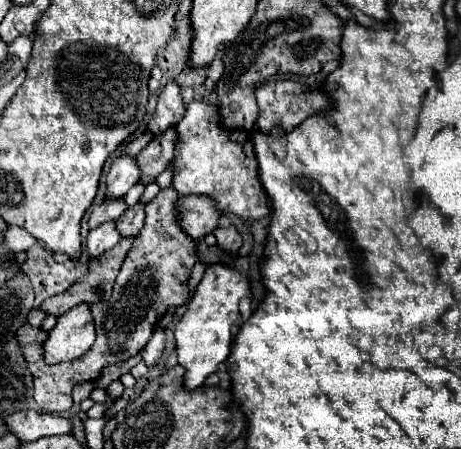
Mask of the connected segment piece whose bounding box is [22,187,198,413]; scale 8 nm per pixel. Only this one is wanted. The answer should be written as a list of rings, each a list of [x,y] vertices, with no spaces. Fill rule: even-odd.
[[[174,187],[162,189],[148,205],[144,227],[132,243],[122,269],[114,281],[114,291],[108,301],[92,303],[90,313],[96,323],[94,345],[78,359],[46,365],[42,361],[42,345],[32,345],[32,349],[22,349],[30,373],[34,375],[34,401],[42,411],[66,413],[72,407],[72,389],[78,383],[94,381],[100,377],[102,367],[126,361],[142,351],[142,347],[152,337],[158,319],[166,313],[170,305],[184,305],[188,291],[188,277],[198,261],[194,241],[186,237],[174,223],[174,201],[178,193]]]

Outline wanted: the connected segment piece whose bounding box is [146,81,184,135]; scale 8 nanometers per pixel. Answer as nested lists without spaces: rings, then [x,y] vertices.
[[[170,81],[164,91],[158,97],[158,107],[154,117],[148,123],[148,131],[152,135],[160,135],[164,133],[168,127],[172,127],[174,123],[178,123],[182,119],[184,113],[184,103],[182,103],[182,95],[180,95],[180,87]]]

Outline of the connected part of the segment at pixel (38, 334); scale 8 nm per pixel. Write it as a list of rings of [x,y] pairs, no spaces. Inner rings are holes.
[[[22,325],[22,329],[18,329],[18,333],[16,333],[16,341],[20,343],[20,347],[26,347],[36,341],[42,343],[42,341],[46,341],[46,337],[48,337],[46,331],[42,331],[40,327],[30,327],[30,325]]]

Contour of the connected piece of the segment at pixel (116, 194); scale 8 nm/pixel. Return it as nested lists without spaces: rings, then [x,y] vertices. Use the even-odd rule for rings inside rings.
[[[120,155],[106,175],[106,199],[124,197],[138,179],[138,167],[134,167],[134,157]]]

